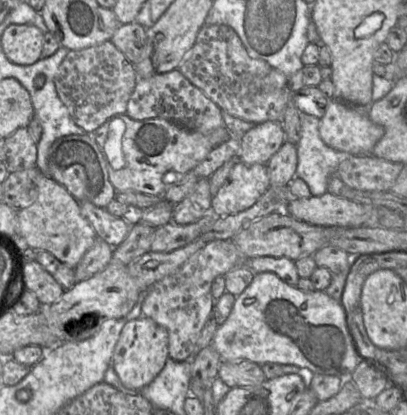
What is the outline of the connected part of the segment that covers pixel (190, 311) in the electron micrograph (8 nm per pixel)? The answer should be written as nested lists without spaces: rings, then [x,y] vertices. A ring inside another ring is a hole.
[[[231,239],[206,243],[173,273],[151,286],[142,303],[142,316],[152,319],[168,331],[168,353],[174,361],[190,360],[196,353],[196,343],[202,328],[213,314],[215,300],[211,294],[211,284],[216,277],[224,276],[239,266],[246,266],[255,274],[273,272],[290,286],[296,286],[300,278],[294,261],[289,258],[271,256],[247,258]]]

